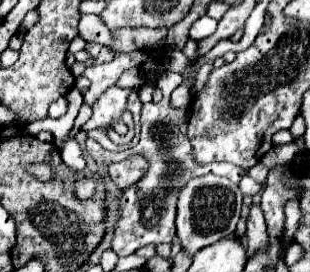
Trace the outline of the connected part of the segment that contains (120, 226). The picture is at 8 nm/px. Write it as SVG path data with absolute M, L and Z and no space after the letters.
M163 100L159 104L155 102L143 104L141 140L137 146L123 152L107 152L93 138L87 138L87 154L95 160L99 170L107 170L109 164L121 162L125 160L125 156L133 156L133 154L141 154L149 162L149 170L143 174L143 178L133 186L121 190L121 196L119 196L119 218L115 222L115 232L113 232L113 250L119 256L129 256L145 244L161 244L161 242L171 242L175 238L177 198L181 188L189 180L205 174L217 174L237 184L243 174L249 174L259 184L265 182L267 168L261 162L249 170L237 168L231 162L215 162L215 164L197 162L193 156L193 146L187 138L187 124L189 124L187 108L171 108L171 104Z

